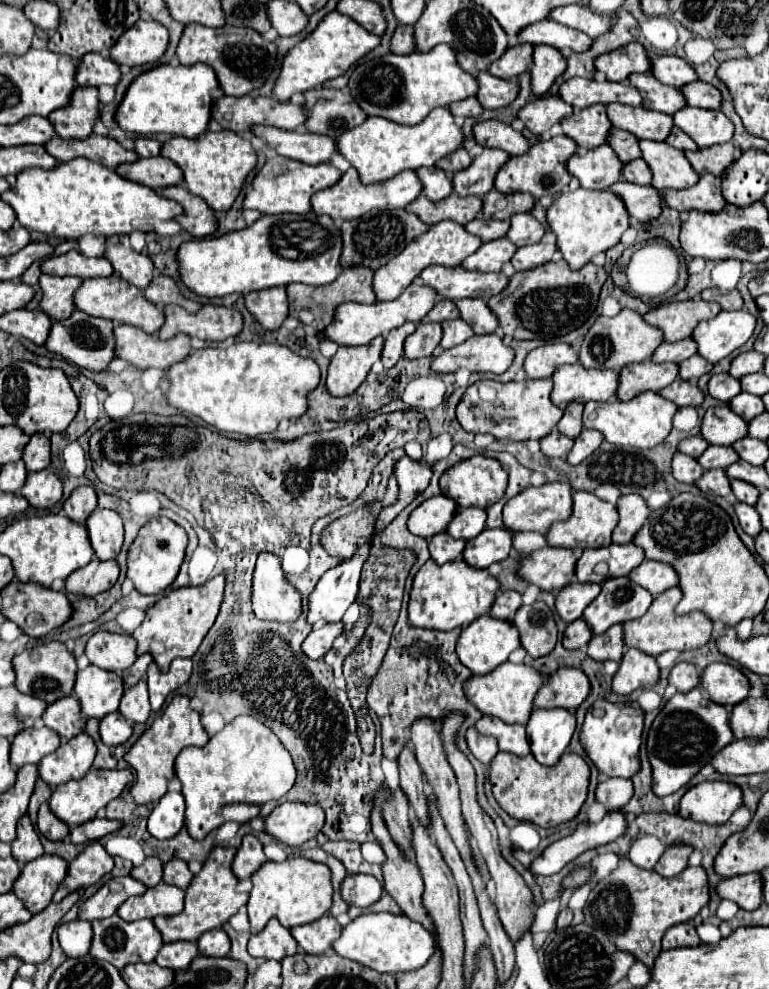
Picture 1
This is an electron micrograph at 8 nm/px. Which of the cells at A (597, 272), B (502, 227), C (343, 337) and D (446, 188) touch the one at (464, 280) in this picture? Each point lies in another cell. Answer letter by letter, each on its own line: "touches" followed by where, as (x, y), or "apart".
A: touches (502, 290)
B: apart
C: touches (429, 286)
D: apart

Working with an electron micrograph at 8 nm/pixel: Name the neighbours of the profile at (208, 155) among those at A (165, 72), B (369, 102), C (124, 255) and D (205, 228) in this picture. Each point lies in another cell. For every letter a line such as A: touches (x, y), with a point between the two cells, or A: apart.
A: touches (190, 138)
B: apart
C: apart
D: touches (200, 197)

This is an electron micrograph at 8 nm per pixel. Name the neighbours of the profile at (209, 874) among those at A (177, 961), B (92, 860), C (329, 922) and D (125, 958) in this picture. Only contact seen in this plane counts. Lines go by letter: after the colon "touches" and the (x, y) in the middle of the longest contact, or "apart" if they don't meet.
A: touches (180, 940)
B: apart
C: apart
D: touches (158, 930)

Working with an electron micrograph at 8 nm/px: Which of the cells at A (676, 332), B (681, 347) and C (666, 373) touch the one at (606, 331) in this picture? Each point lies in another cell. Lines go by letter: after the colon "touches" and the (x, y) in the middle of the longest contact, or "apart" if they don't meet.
A: touches (654, 326)
B: touches (655, 349)
C: touches (633, 363)

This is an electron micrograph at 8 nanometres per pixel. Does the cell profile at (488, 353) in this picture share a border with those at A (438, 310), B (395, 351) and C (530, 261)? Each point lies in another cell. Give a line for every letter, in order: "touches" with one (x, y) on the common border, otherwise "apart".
A: apart
B: apart
C: apart

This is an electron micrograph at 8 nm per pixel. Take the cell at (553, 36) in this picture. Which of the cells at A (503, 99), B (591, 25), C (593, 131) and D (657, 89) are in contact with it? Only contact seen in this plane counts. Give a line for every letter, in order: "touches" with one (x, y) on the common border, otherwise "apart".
A: apart
B: touches (572, 27)
C: apart
D: apart

